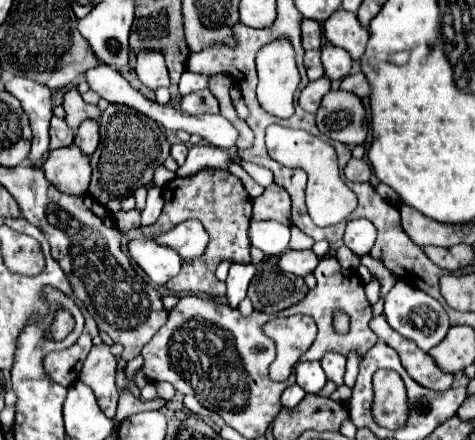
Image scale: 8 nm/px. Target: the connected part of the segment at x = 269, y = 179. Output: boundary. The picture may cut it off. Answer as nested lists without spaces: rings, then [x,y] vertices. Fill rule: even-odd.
[[[241,160],[239,165],[261,186],[266,188],[274,182],[273,174],[270,170],[252,162]]]

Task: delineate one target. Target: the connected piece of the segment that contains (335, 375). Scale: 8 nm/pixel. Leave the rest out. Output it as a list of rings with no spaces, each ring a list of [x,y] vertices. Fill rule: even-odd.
[[[327,352],[321,358],[321,366],[325,368],[325,374],[329,380],[333,380],[337,386],[343,384],[343,374],[345,374],[345,356],[339,352]]]

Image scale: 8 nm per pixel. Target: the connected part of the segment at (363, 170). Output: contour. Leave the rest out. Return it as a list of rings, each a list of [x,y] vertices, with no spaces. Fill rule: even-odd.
[[[351,158],[345,166],[345,176],[347,180],[351,182],[369,182],[369,176],[371,176],[371,168],[365,160],[357,160],[357,158]]]

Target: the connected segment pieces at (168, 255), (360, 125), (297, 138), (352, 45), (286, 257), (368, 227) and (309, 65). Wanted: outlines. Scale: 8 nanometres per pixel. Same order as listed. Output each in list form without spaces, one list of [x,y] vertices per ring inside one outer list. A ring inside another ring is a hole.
[[[139,238],[129,242],[129,254],[145,270],[149,280],[153,284],[167,284],[171,278],[175,278],[181,270],[181,256],[163,244],[157,244],[155,240],[149,238]]]
[[[327,92],[315,116],[319,132],[329,140],[357,146],[363,144],[367,138],[365,108],[361,100],[351,92]]]
[[[271,125],[266,129],[265,144],[270,157],[279,160],[281,164],[303,168],[308,180],[305,190],[305,203],[309,216],[319,227],[327,227],[345,220],[355,208],[357,208],[357,196],[349,186],[341,180],[339,168],[337,168],[337,154],[331,144],[321,140],[319,136],[313,136],[303,130],[283,128],[281,125]]]
[[[343,8],[323,22],[323,34],[331,44],[347,50],[355,62],[365,52],[365,44],[369,40],[367,30],[359,24],[357,16]]]
[[[287,250],[279,258],[279,268],[295,276],[307,276],[315,270],[319,258],[313,250]]]
[[[355,218],[355,220],[347,222],[347,230],[345,230],[343,242],[357,256],[363,256],[363,254],[369,254],[369,250],[373,248],[375,236],[377,236],[377,228],[373,226],[371,220]]]
[[[309,50],[309,52],[305,52],[303,62],[305,62],[305,68],[307,68],[309,80],[317,80],[317,78],[323,76],[323,66],[321,66],[319,56],[321,56],[319,50]]]

